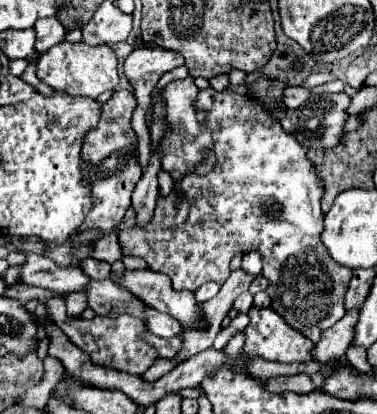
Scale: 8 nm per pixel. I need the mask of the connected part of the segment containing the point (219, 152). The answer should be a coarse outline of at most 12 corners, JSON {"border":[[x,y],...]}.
{"border":[[200,91],[216,169],[118,233],[174,289],[260,251],[272,309],[316,343],[352,269],[324,183],[262,105]]}

